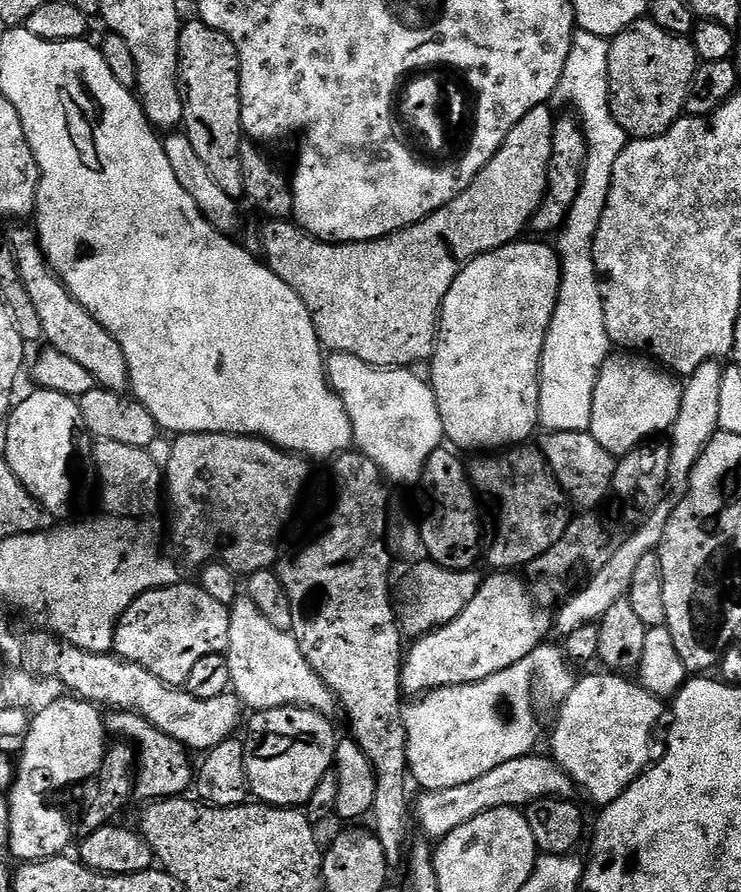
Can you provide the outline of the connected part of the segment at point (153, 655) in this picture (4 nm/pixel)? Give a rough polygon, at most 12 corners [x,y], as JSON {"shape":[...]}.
{"shape":[[199,583],[142,593],[115,655],[169,686],[227,653],[230,609]]}

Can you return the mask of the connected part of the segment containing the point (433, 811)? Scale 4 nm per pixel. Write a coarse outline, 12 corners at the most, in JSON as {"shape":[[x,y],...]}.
{"shape":[[551,755],[494,766],[462,786],[425,791],[415,823],[443,838],[495,808],[572,800]]}

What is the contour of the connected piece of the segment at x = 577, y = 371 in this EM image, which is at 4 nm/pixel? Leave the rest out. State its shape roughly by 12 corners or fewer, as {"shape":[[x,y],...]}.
{"shape":[[577,31],[555,99],[586,138],[554,247],[558,302],[540,422],[586,432],[610,355],[594,238],[630,142],[608,99],[610,40]]}

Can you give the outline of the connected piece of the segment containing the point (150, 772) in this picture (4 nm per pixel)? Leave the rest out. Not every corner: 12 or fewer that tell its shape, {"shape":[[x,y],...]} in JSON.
{"shape":[[112,710],[106,728],[136,749],[134,796],[180,798],[189,749],[146,718]]}

